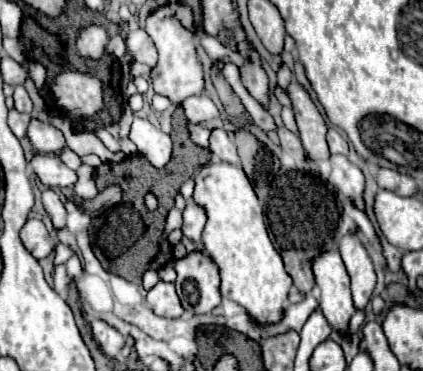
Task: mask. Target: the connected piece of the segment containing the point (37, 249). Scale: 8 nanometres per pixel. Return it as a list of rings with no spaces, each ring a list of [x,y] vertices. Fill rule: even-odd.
[[[30,218],[26,220],[24,228],[20,230],[20,240],[24,244],[26,250],[30,250],[30,254],[36,258],[36,260],[42,260],[46,258],[54,246],[56,246],[56,240],[52,234],[48,234],[46,226],[36,220],[36,218]]]

